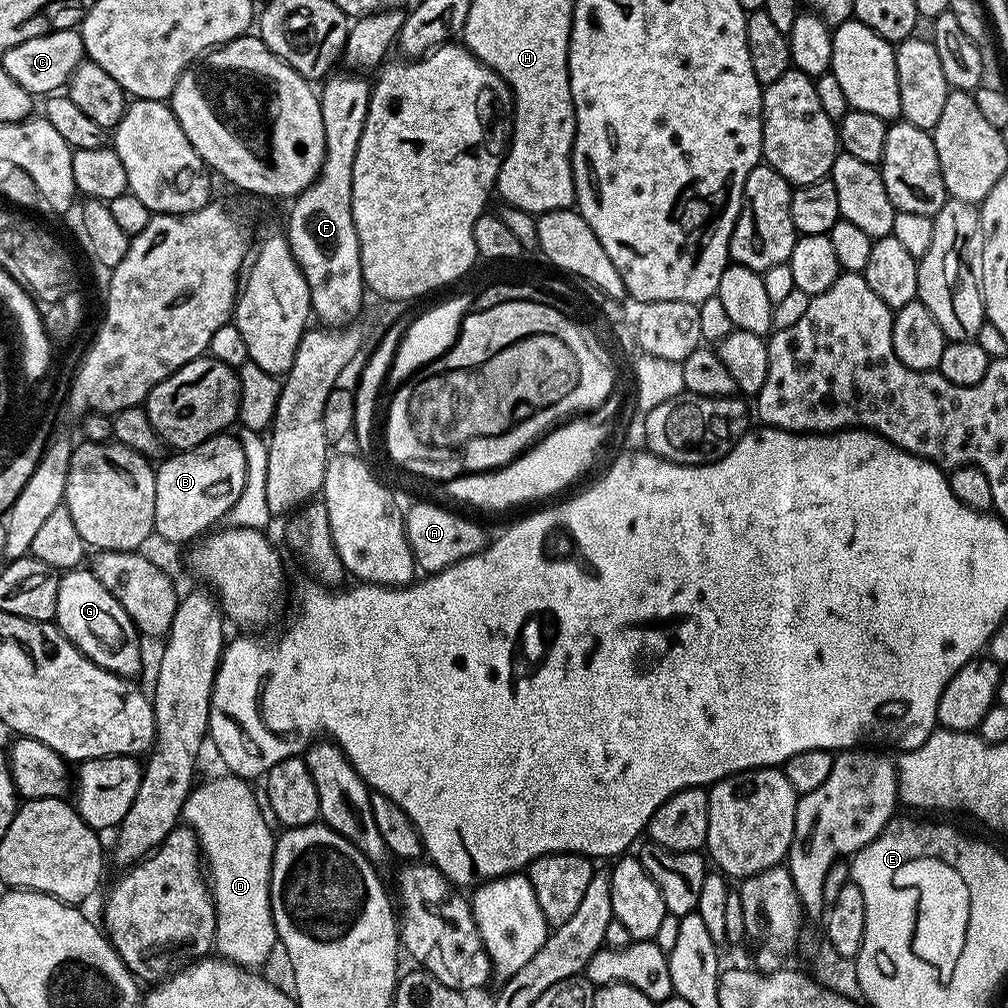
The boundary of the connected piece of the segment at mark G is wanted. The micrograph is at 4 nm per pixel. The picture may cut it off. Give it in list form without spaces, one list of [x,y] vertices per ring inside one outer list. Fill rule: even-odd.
[[[87,567],[74,568],[61,575],[54,623],[82,655],[90,658],[90,662],[125,678],[136,678],[139,674],[141,637],[136,626],[118,598],[114,598]]]

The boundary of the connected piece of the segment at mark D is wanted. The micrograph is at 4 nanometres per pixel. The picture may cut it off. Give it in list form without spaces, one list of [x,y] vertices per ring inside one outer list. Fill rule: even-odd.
[[[223,775],[201,788],[193,787],[184,803],[182,820],[200,840],[200,851],[206,861],[212,901],[216,904],[215,951],[242,968],[256,970],[271,958],[272,947],[275,949],[278,944],[272,900],[268,896],[276,836],[265,809],[262,804],[260,809],[248,785],[251,783],[239,776]]]

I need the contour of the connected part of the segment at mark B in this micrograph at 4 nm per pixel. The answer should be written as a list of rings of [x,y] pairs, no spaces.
[[[228,435],[212,436],[201,444],[195,444],[193,448],[177,451],[172,454],[176,456],[158,464],[154,482],[156,534],[176,545],[184,546],[187,540],[200,535],[203,537],[209,529],[227,517],[246,482],[246,456],[243,448],[235,435]]]

